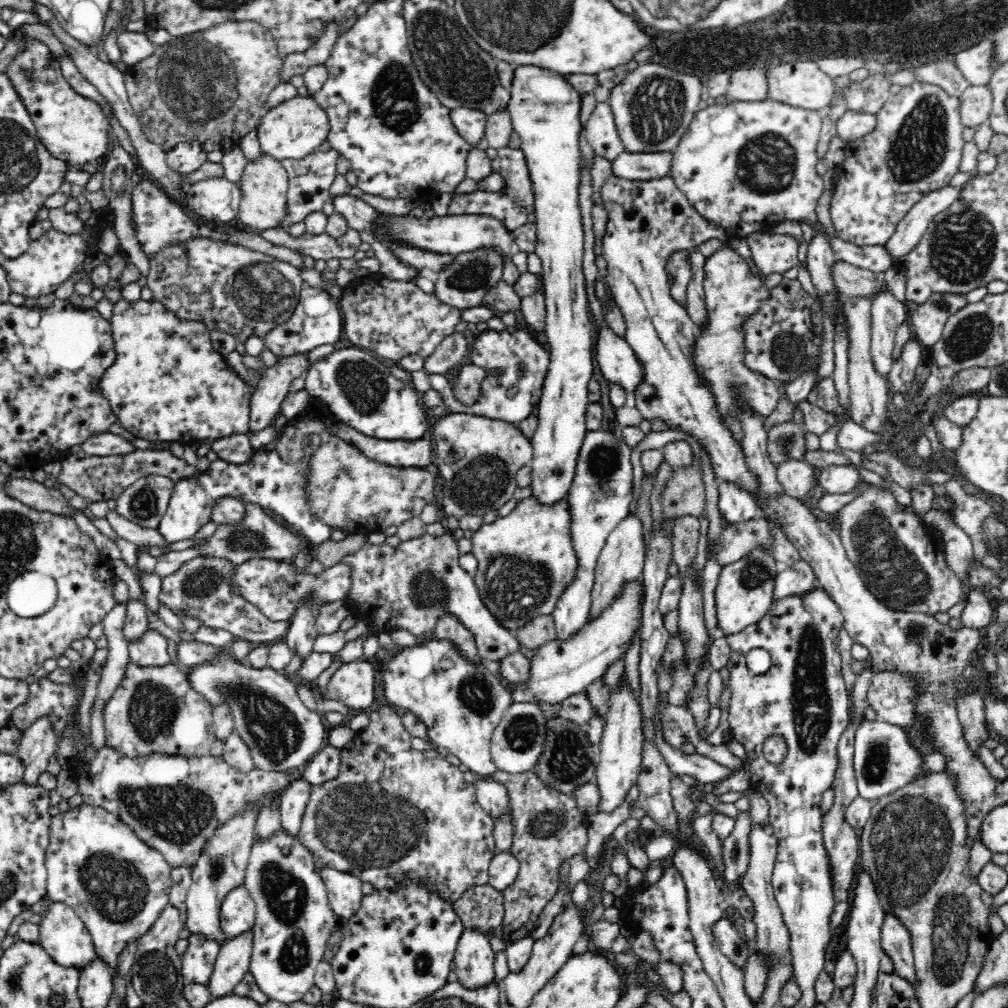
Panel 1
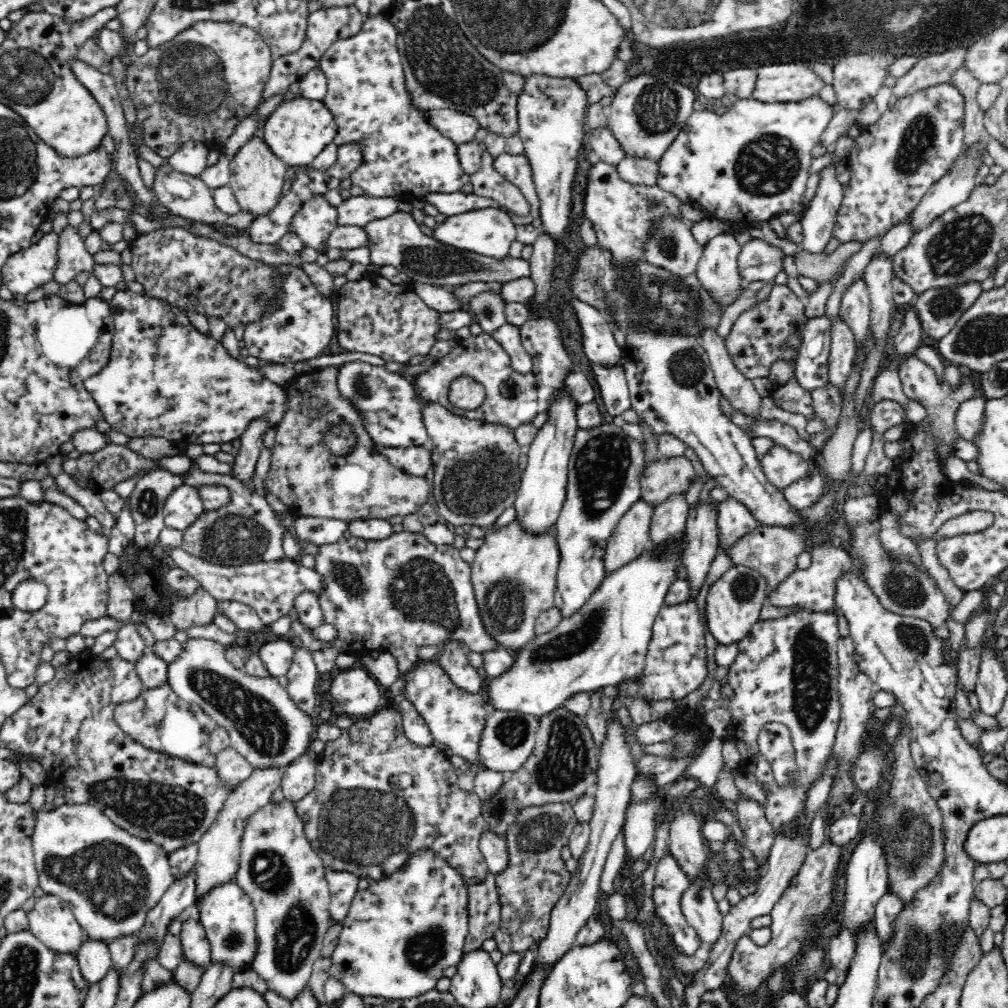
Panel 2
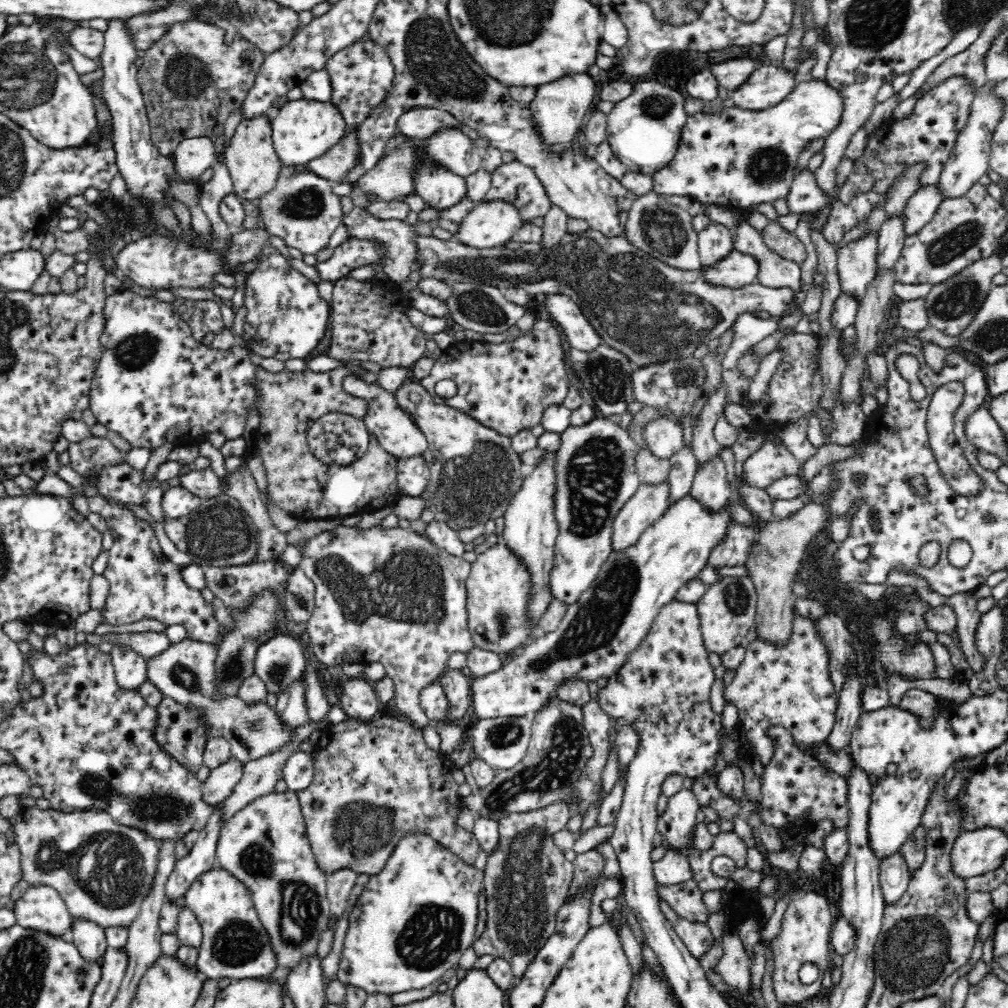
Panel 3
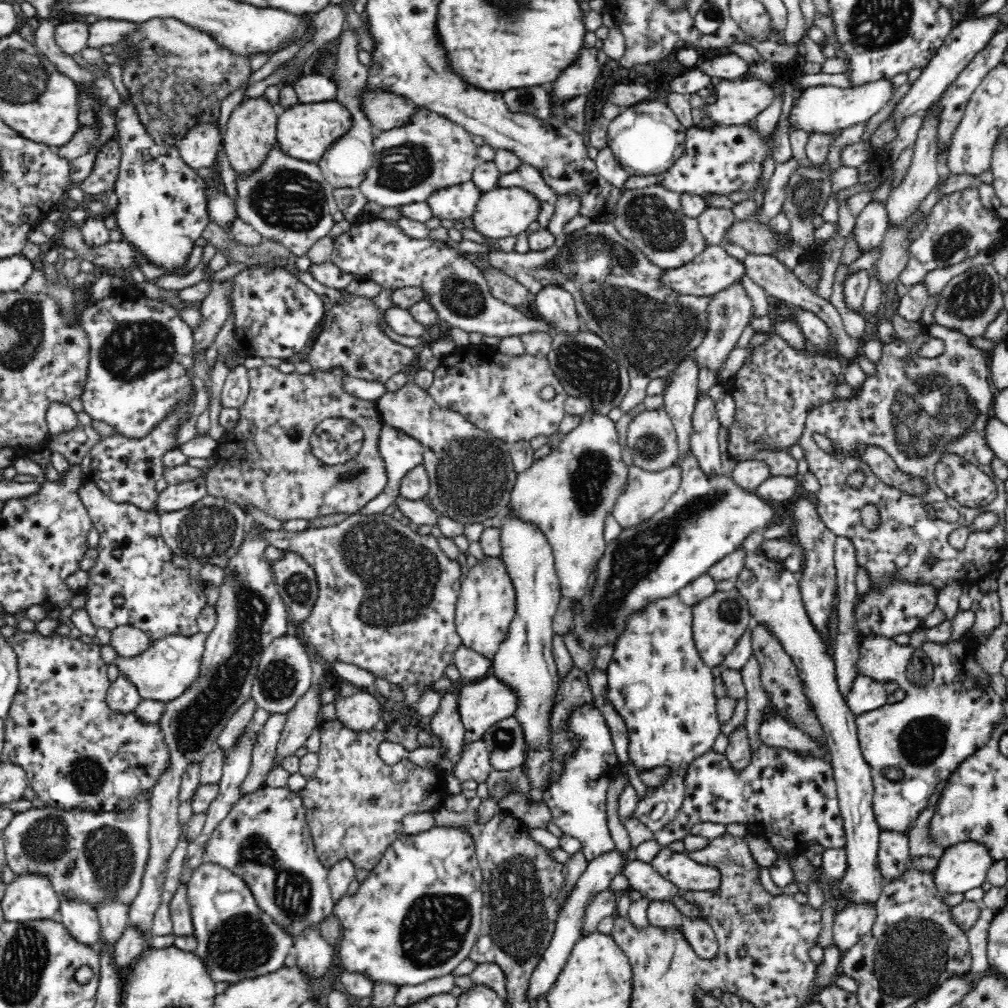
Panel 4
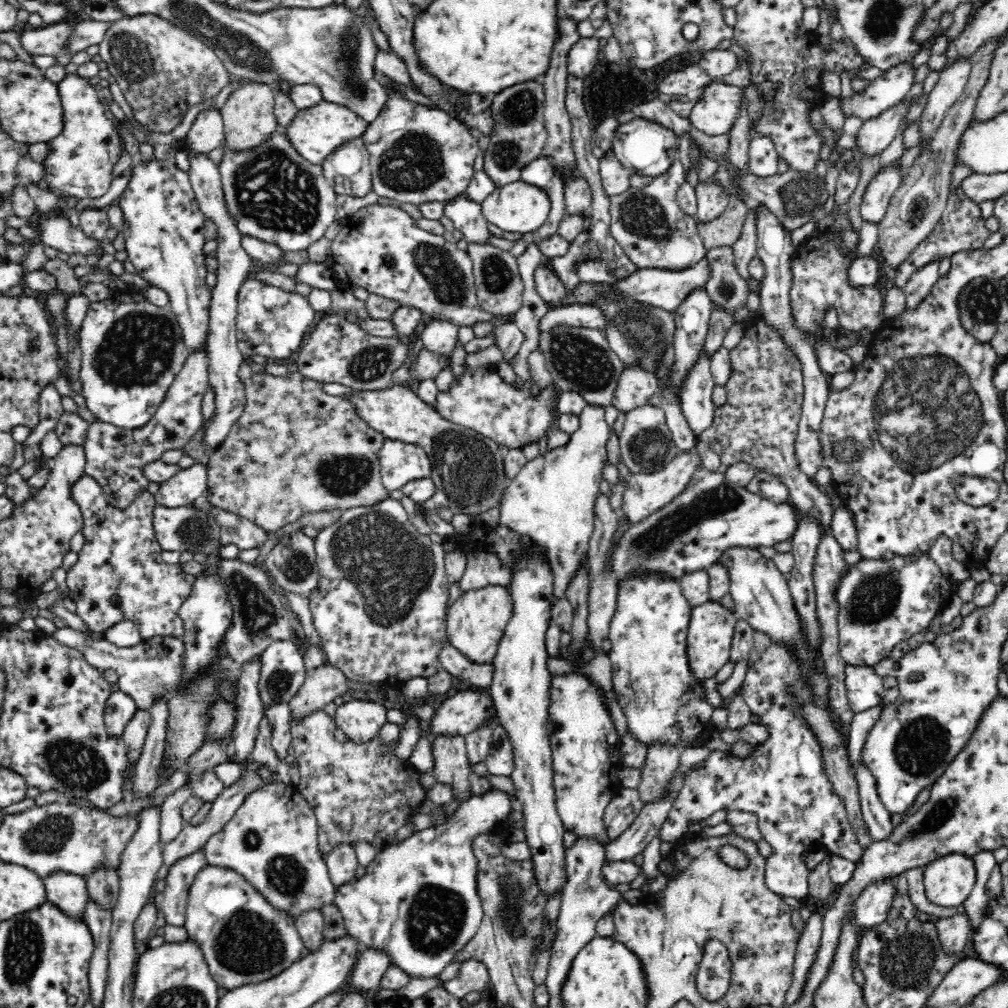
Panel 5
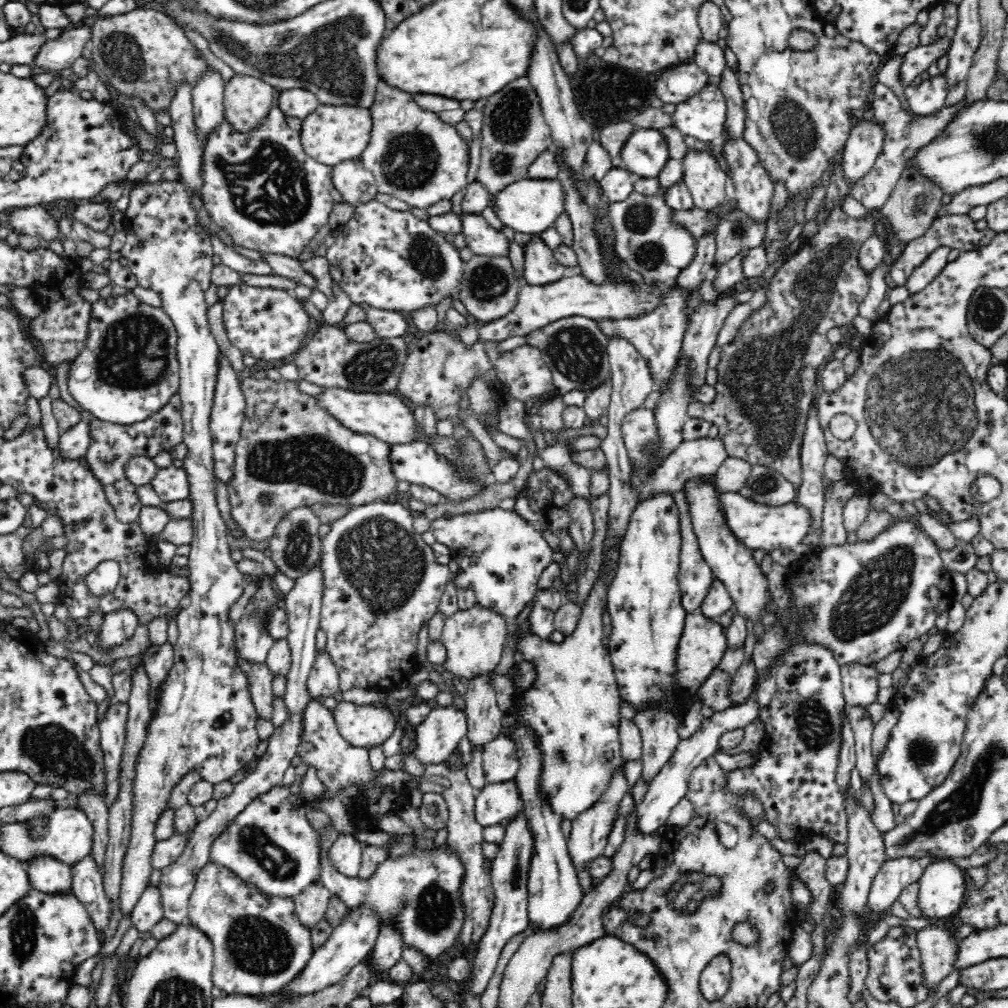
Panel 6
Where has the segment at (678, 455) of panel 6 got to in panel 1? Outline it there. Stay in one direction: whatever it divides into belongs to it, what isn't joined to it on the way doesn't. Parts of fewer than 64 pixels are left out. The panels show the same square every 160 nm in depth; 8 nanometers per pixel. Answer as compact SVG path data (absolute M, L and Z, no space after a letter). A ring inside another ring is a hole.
M630 512L608 535L595 568L595 581L591 594L592 606L589 612L591 618L596 618L606 606L612 604L614 596L620 592L620 588L626 582L643 576L646 548L643 531L642 521L634 513Z

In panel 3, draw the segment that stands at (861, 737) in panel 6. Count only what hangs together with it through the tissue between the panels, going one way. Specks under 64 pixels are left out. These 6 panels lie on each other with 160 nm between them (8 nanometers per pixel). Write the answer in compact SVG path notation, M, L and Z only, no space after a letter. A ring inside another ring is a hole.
M899 850L882 858L879 868L879 883L886 905L897 902L905 894L909 886L910 874L907 862Z

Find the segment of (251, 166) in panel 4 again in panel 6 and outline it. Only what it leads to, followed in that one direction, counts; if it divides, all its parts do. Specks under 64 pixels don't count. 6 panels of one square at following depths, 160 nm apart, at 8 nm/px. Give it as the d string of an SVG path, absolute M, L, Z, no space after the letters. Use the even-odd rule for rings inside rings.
M235 73L225 84L223 105L225 119L238 132L246 132L276 106L277 90L254 76Z

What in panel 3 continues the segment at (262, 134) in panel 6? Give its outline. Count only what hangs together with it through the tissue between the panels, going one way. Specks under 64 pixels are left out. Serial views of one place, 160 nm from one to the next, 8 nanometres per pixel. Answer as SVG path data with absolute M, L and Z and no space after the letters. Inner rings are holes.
M280 164L274 188L256 198L259 224L268 231L268 236L278 236L302 254L316 254L328 245L344 216L340 197L334 194L332 185L332 181L308 170L304 164Z

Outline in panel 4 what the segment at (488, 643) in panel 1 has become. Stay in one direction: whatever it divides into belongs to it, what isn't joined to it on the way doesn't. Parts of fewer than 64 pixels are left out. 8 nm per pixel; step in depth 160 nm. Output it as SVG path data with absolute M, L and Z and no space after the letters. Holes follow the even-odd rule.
M391 509L380 514L362 514L361 512L348 515L336 525L326 527L314 527L303 532L275 531L264 527L262 524L255 523L252 520L247 520L244 526L244 534L256 535L256 539L262 539L263 542L278 548L282 551L294 551L300 553L306 562L314 568L318 584L319 595L314 603L314 608L310 612L310 616L302 623L303 631L308 634L309 641L316 646L319 659L323 662L345 662L362 668L365 672L372 673L377 678L384 678L389 683L397 684L404 693L406 693L406 701L410 707L416 706L420 696L426 689L426 686L431 686L434 682L438 682L446 670L446 666L452 663L452 654L458 646L462 645L462 639L458 638L456 633L456 625L454 625L454 612L460 592L460 564L446 557L446 554L439 548L438 539L430 535L420 535L418 531L414 531L400 523L398 519L393 517Z

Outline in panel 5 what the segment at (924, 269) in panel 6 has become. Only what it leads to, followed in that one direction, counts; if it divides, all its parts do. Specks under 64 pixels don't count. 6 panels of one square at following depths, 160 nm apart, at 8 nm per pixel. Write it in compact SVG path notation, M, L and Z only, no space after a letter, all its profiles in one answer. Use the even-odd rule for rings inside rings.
M940 258L929 262L928 265L918 268L914 274L910 275L910 280L906 282L902 288L906 298L906 304L908 308L914 308L918 305L918 302L930 292L930 288L936 284L938 278L940 278Z

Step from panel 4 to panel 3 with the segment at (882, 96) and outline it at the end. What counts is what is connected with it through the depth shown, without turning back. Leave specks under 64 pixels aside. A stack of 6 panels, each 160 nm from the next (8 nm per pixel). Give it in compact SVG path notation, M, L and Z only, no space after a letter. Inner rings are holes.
M801 78L782 102L761 111L728 108L720 113L696 113L687 118L678 150L662 170L651 175L653 190L668 196L688 196L728 209L783 201L794 178L796 156L816 139L828 138L841 123L844 97L816 79Z

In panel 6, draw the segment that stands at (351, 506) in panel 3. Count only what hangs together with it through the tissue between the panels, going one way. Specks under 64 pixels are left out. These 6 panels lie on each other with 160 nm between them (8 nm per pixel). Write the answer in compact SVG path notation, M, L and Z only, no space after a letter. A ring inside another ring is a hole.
M246 377L241 383L241 389L246 403L245 416L240 442L236 446L234 480L227 490L232 516L250 540L258 543L268 540L274 534L280 518L286 516L292 508L328 504L357 507L385 501L396 494L399 481L394 477L391 446L386 442L370 434L355 434L323 410L312 395L300 392L294 381ZM264 494L272 499L270 504L262 505L258 501Z

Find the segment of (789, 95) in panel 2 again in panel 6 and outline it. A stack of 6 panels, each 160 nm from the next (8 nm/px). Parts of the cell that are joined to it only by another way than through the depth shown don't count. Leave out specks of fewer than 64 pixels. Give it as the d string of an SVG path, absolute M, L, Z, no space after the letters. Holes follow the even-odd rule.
M710 85L673 106L670 111L671 126L677 128L682 136L690 136L702 142L718 140L727 117L722 91Z

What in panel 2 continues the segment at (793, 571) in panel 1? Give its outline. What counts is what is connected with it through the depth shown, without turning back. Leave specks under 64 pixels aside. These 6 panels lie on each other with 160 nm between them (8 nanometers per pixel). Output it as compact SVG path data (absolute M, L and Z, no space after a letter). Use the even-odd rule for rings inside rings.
M830 544L820 545L812 552L812 566L806 570L796 569L777 589L769 593L769 599L774 606L802 606L810 611L832 611L835 608L837 582L849 572L854 573L858 566L853 564L854 556Z

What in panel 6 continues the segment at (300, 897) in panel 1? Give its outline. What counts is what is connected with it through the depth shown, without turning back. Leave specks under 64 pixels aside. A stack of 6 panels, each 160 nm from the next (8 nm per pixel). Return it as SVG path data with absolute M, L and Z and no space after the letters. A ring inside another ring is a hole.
M275 786L260 794L239 812L226 830L216 837L210 848L210 861L225 866L235 872L242 880L254 884L262 893L294 899L298 894L320 878L320 847L316 830L307 817L307 800L297 795L294 789Z

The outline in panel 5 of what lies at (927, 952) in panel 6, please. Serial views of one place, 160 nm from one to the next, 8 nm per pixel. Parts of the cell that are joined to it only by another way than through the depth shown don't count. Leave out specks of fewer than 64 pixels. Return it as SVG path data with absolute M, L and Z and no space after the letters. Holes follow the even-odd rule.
M960 914L960 916L939 919L935 923L935 928L943 952L949 958L960 958L966 944L968 944L970 930L973 930L967 916Z

